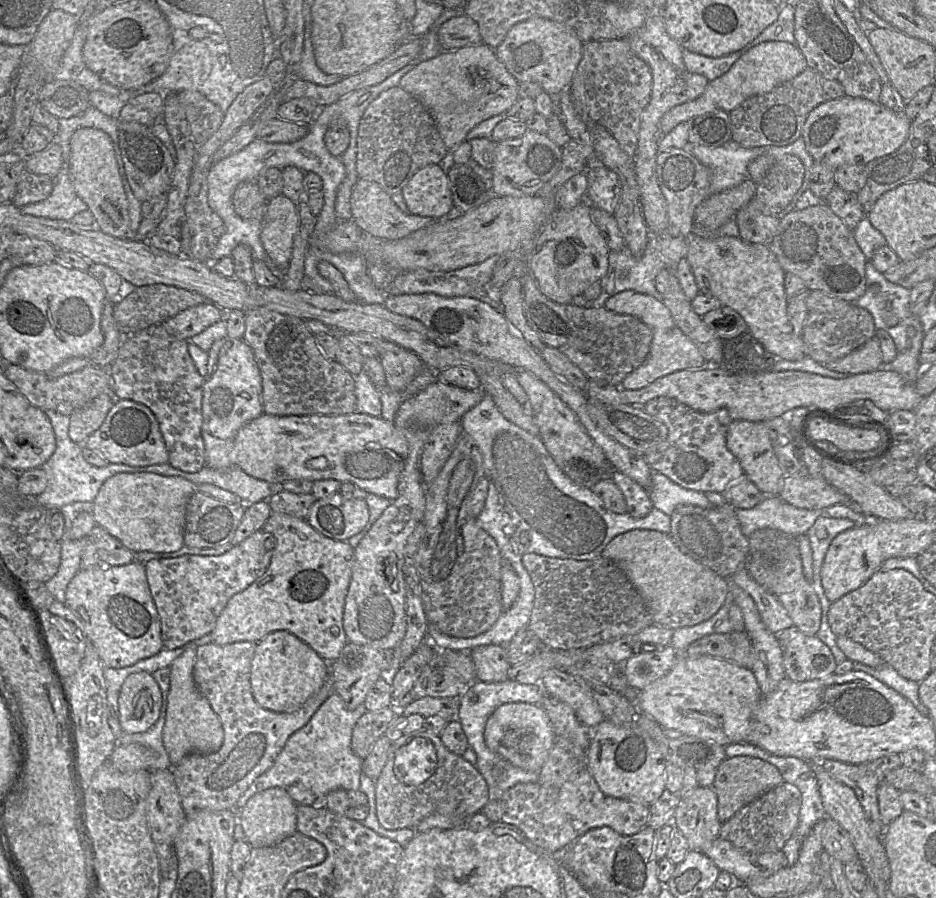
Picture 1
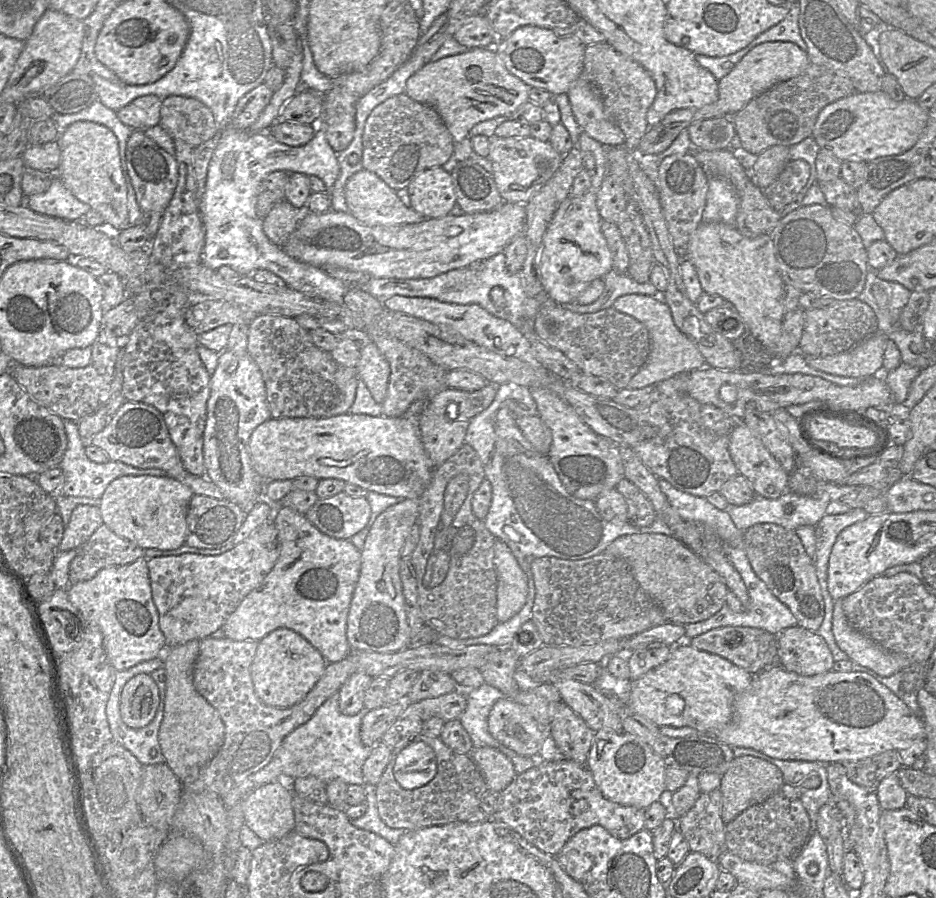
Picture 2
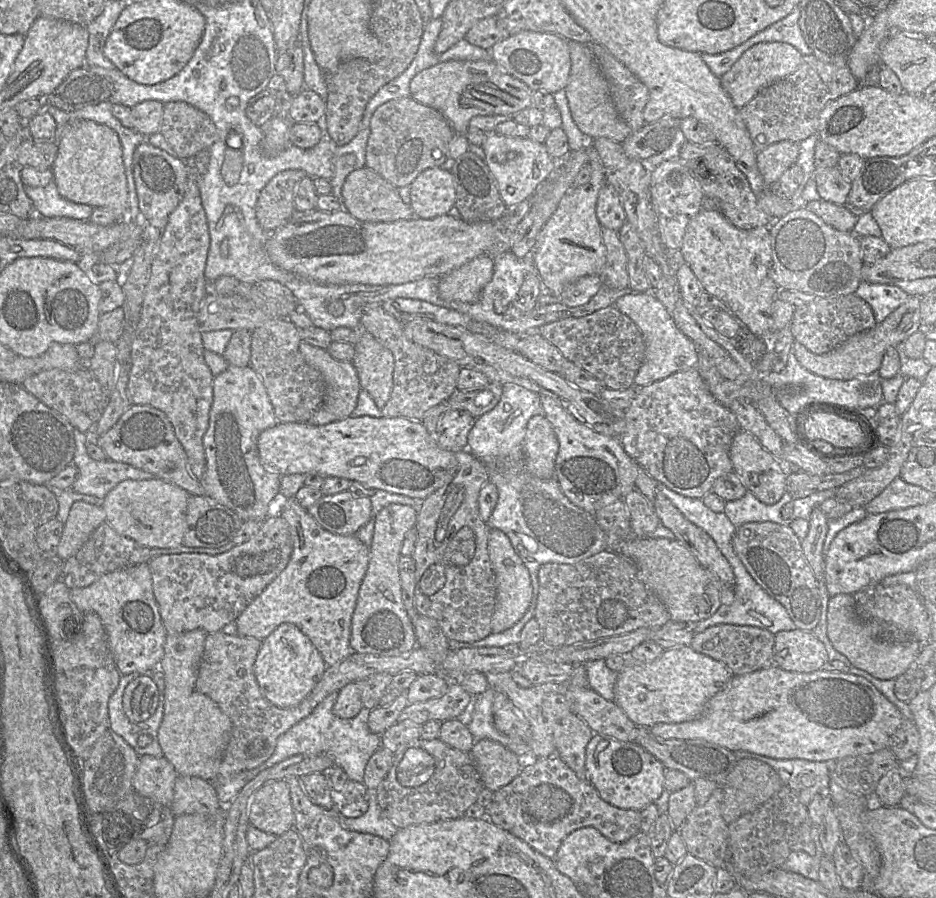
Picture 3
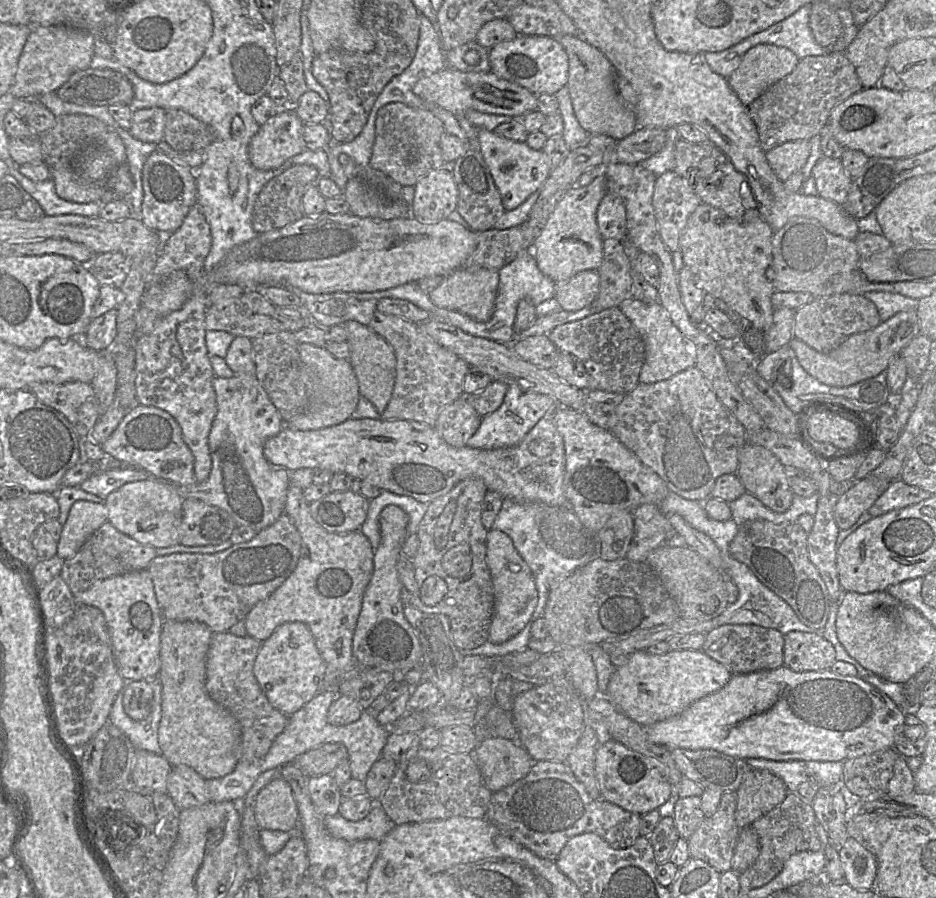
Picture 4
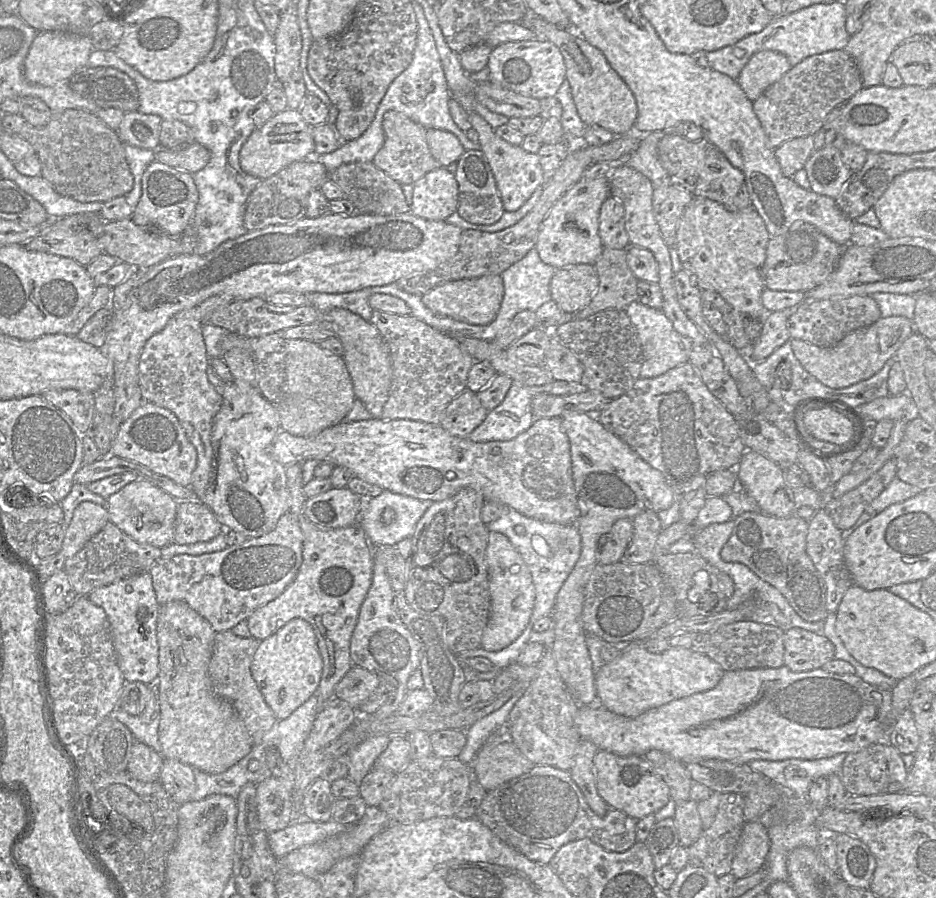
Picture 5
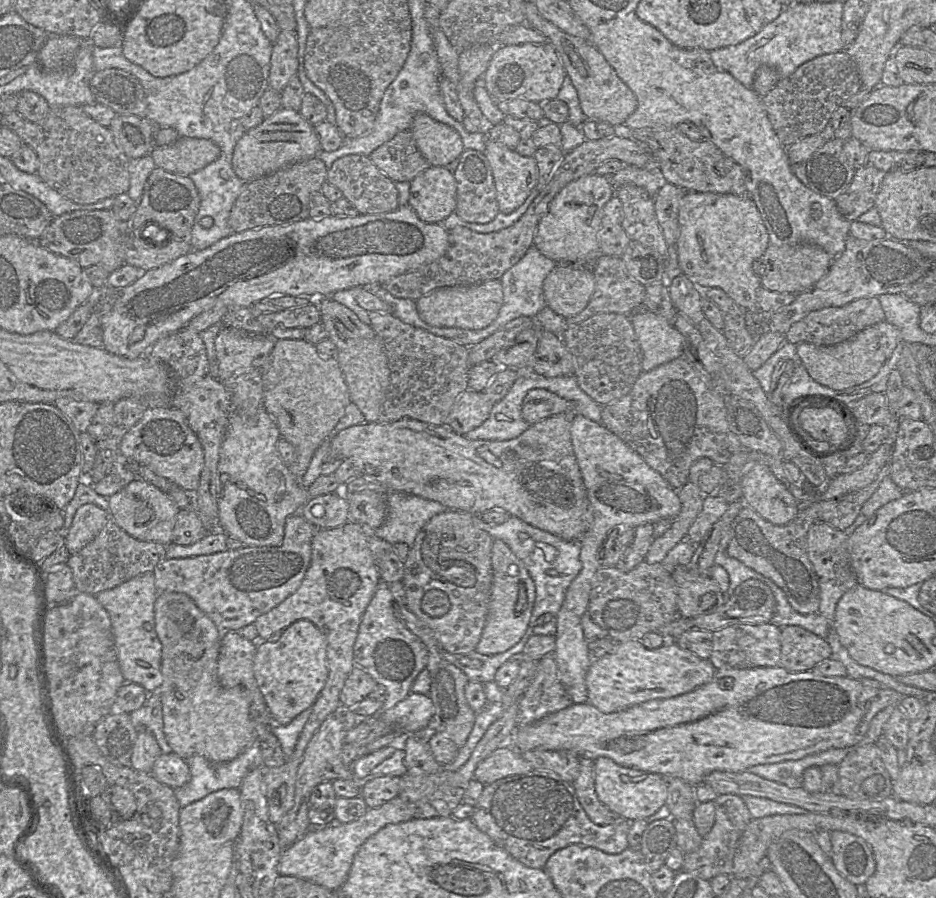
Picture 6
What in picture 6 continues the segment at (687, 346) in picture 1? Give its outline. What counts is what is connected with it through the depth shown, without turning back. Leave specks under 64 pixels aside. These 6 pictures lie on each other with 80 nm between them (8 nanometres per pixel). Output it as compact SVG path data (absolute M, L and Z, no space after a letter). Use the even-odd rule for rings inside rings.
M640 308L630 321L642 352L642 372L683 356L683 337L664 318Z

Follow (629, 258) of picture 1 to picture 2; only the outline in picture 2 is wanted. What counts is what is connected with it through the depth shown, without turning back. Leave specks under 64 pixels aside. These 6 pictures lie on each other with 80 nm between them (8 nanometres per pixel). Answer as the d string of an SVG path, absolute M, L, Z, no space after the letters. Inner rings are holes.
M614 269L603 276L604 289L601 295L591 304L581 305L575 302L561 304L565 309L575 313L594 313L612 307L615 300L627 294L644 294L660 297L654 285L650 282L639 283L628 273L619 273Z

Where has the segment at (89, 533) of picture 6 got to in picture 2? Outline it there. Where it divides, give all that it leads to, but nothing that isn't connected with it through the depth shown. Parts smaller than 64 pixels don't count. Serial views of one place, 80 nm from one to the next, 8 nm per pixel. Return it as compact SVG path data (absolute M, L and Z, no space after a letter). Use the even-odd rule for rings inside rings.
M76 506L64 529L58 550L78 550L102 524L103 520L98 507Z

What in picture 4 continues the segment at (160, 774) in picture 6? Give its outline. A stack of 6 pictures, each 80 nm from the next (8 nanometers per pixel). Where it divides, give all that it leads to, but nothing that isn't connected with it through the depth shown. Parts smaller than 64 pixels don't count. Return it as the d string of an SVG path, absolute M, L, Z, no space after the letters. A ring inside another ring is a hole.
M172 767L167 777L167 793L179 811L210 802L206 781L191 767Z

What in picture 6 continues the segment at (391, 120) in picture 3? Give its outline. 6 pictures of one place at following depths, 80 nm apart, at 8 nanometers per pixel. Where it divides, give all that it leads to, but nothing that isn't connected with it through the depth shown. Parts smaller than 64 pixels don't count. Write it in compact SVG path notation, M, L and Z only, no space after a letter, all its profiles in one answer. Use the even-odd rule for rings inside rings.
M410 130L397 133L368 157L381 172L395 183L410 183L419 173L430 167L417 148Z

